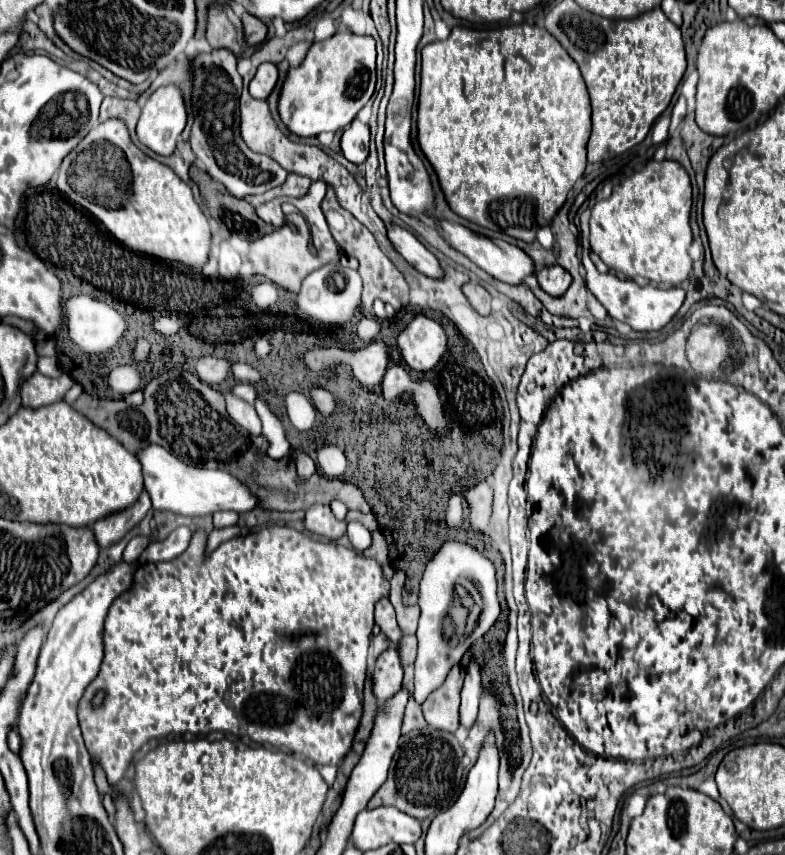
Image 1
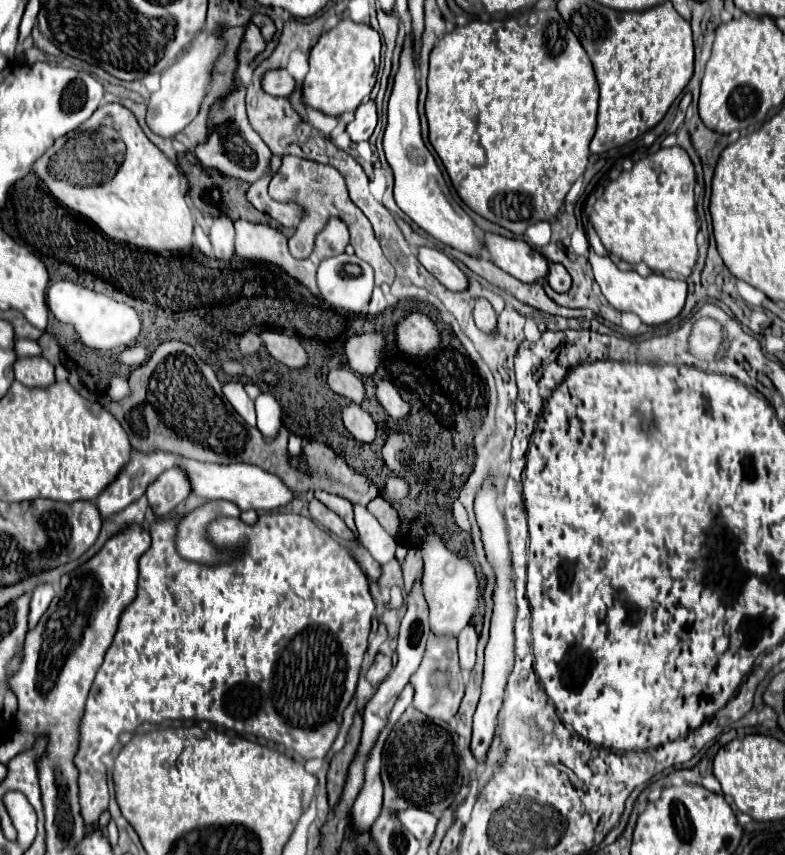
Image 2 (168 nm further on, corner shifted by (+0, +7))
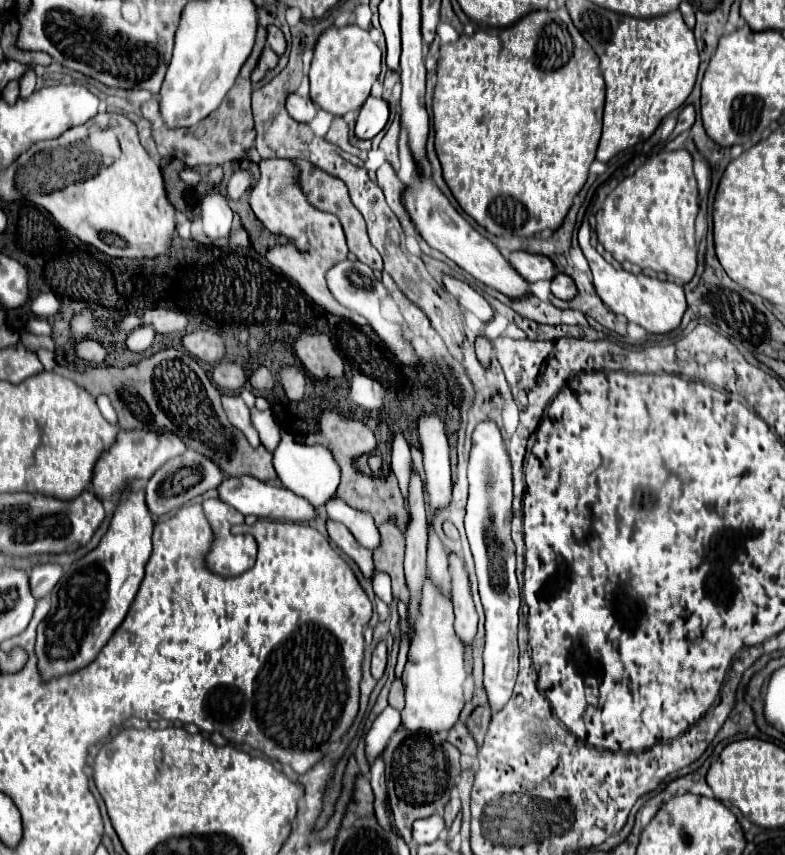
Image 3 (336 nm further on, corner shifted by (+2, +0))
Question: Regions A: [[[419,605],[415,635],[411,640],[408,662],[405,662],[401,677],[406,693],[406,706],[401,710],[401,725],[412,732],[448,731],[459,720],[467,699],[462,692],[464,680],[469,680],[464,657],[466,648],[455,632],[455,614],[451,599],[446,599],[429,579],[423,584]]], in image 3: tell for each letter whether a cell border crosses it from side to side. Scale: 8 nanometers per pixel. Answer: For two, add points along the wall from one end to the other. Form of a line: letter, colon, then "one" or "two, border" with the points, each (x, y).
A: one

